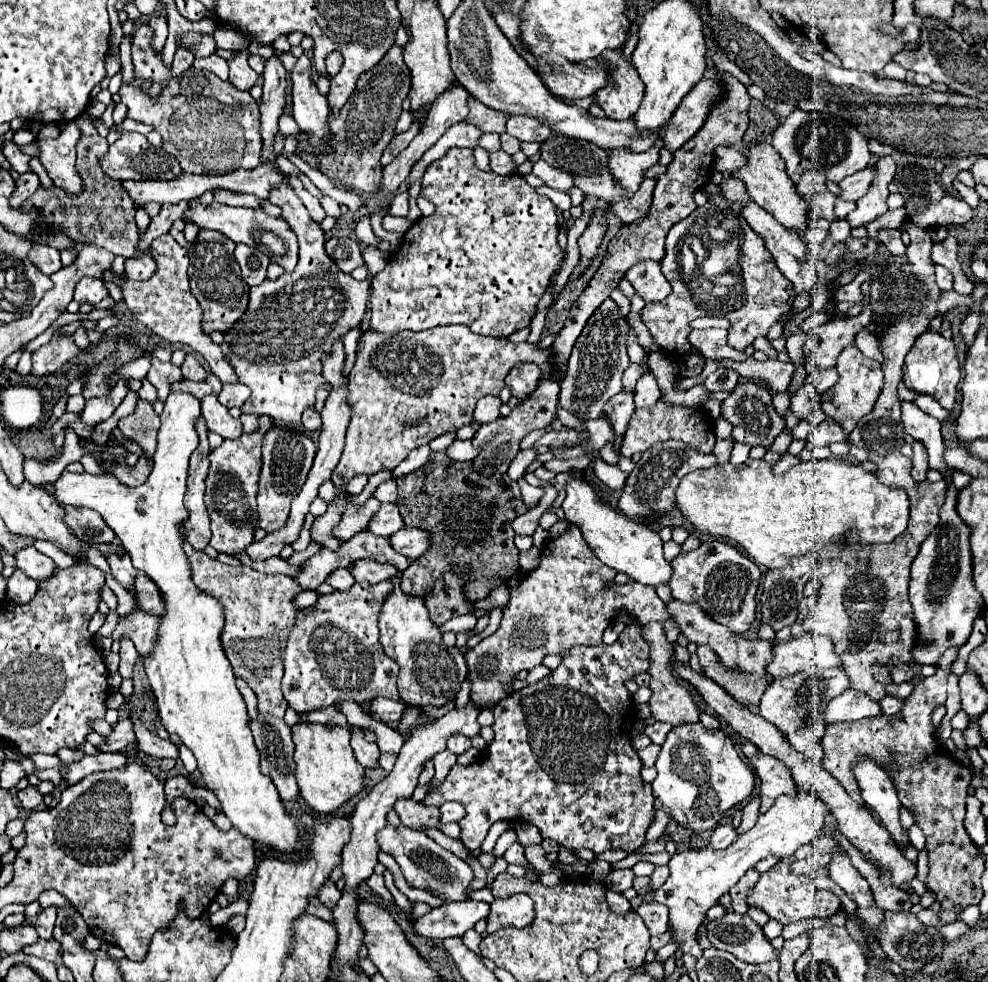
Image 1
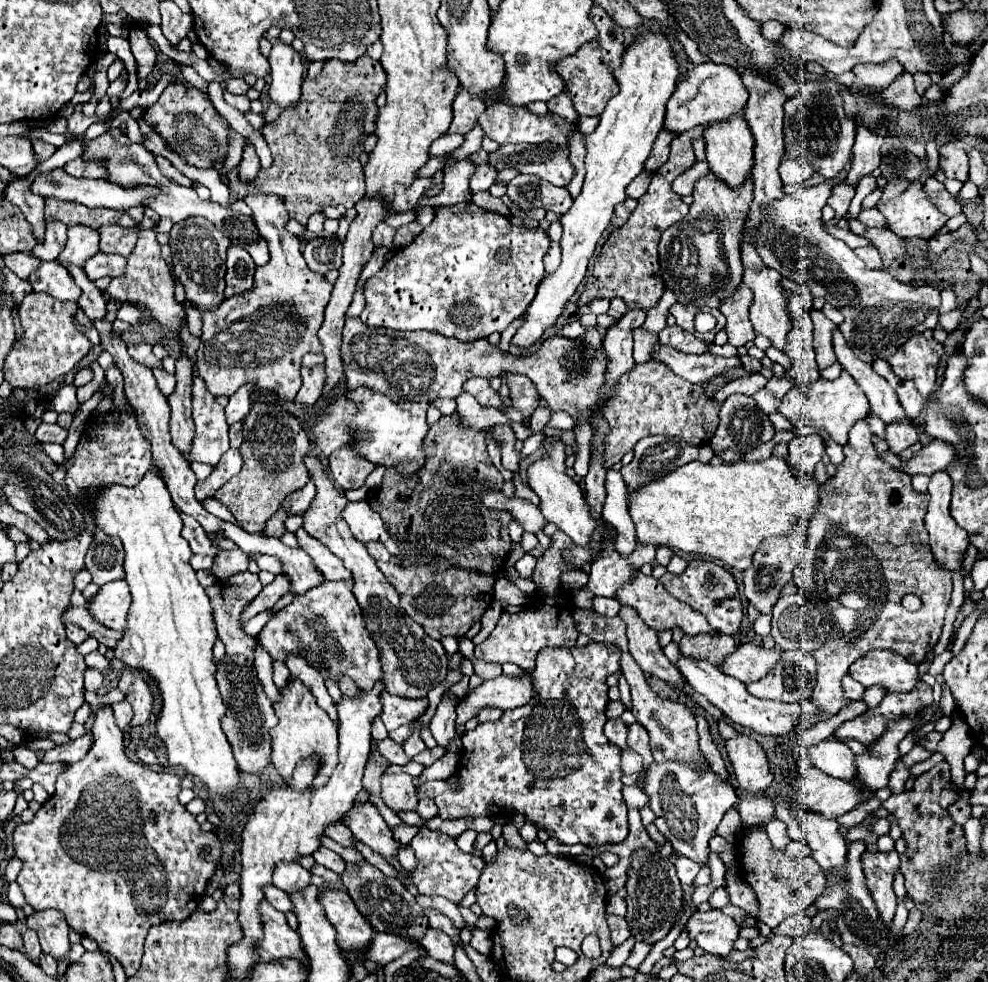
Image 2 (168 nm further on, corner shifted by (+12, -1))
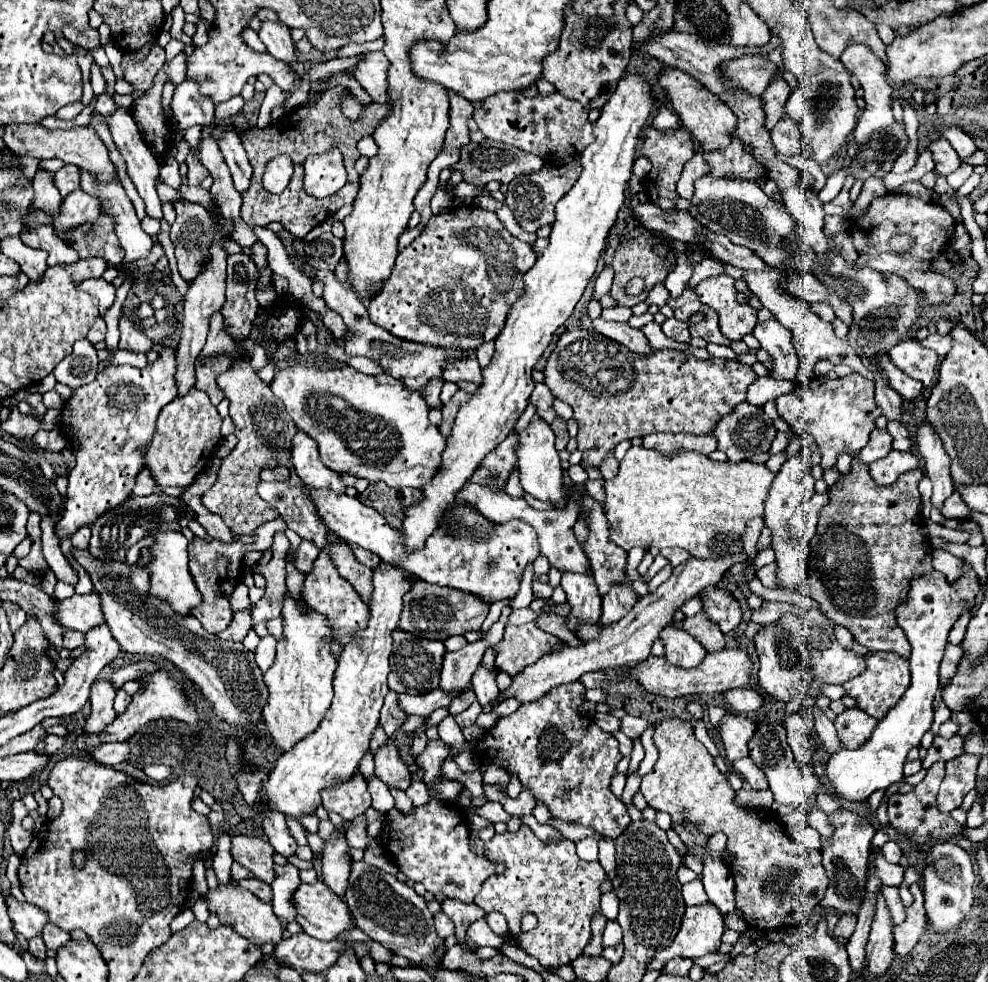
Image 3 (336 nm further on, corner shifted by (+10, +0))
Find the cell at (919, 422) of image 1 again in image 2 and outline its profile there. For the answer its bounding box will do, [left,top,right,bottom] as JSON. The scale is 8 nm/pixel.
[834,329,916,425]

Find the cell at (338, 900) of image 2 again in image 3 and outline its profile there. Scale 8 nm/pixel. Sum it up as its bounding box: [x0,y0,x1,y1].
[292,882,354,940]

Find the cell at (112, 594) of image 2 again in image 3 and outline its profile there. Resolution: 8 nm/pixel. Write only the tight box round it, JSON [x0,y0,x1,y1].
[54,592,104,632]

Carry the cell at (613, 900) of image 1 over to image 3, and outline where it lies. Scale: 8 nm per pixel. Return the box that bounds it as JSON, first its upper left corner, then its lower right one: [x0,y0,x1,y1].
[602,944,624,964]

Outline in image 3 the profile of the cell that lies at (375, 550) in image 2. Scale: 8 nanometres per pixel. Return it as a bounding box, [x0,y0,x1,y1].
[354,548,382,568]

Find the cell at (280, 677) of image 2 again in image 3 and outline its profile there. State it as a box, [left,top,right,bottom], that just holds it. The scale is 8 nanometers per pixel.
[256,636,276,672]

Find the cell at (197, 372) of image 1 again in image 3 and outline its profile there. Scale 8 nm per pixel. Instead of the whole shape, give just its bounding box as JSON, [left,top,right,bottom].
[144,388,222,488]

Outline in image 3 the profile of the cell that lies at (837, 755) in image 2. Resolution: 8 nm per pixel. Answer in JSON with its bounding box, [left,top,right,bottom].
[814,708,842,754]

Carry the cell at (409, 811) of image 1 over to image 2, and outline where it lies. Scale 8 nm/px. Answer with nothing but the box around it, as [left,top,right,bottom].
[382,773,418,811]

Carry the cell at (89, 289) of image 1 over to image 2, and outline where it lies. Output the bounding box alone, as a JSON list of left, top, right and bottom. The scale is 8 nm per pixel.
[28,261,82,301]

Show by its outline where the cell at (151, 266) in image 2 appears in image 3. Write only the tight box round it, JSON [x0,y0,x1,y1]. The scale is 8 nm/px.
[80,170,152,262]

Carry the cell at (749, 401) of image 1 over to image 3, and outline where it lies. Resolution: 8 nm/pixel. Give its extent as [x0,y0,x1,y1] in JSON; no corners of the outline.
[714,402,776,464]

